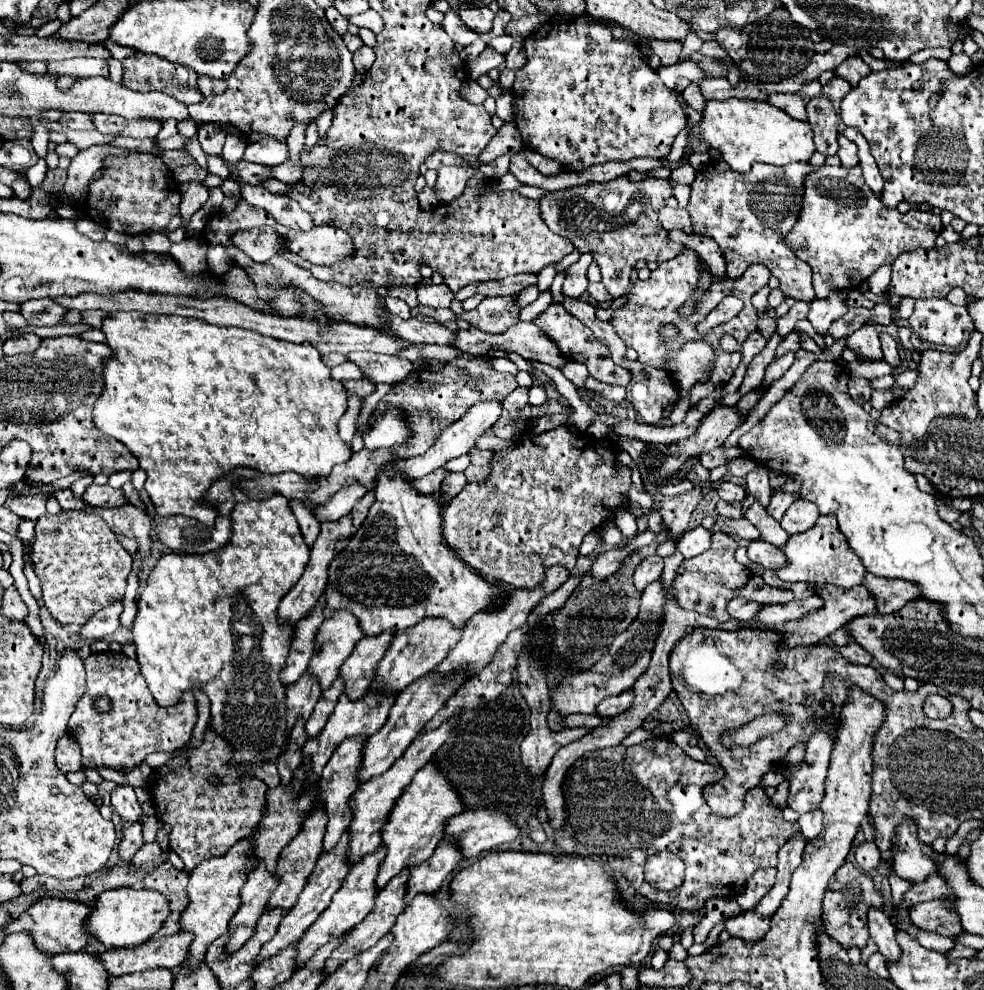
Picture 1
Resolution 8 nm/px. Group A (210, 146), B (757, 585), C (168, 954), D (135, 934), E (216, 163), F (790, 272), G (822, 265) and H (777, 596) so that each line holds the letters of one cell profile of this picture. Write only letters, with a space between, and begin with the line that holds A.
A
B H
C
D
E
F
G

